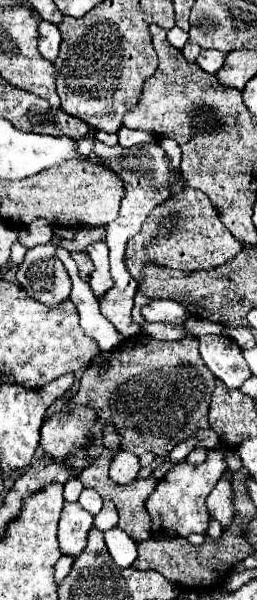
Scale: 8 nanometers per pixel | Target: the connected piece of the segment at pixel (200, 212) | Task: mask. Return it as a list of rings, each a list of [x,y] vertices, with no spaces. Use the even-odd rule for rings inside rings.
[[[185,186],[179,198],[167,200],[165,204],[157,206],[155,214],[151,214],[151,218],[145,220],[141,232],[129,240],[127,250],[125,250],[125,264],[127,264],[129,274],[133,274],[137,282],[141,282],[143,266],[161,264],[159,258],[165,258],[167,260],[165,266],[169,268],[181,268],[183,272],[195,272],[195,270],[211,270],[215,266],[221,266],[229,262],[229,258],[233,258],[239,250],[241,250],[241,242],[237,242],[233,234],[221,224],[209,198],[203,192]],[[163,216],[173,216],[175,228],[171,230],[167,238],[155,240]]]

